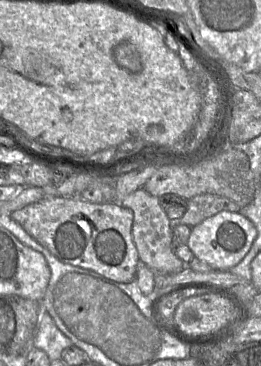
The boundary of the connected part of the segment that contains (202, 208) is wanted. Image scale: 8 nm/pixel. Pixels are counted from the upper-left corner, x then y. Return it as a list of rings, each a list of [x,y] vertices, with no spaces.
[[[206,193],[189,199],[184,215],[179,221],[172,222],[184,224],[192,228],[221,211],[239,212],[239,210],[240,207],[235,201]]]

